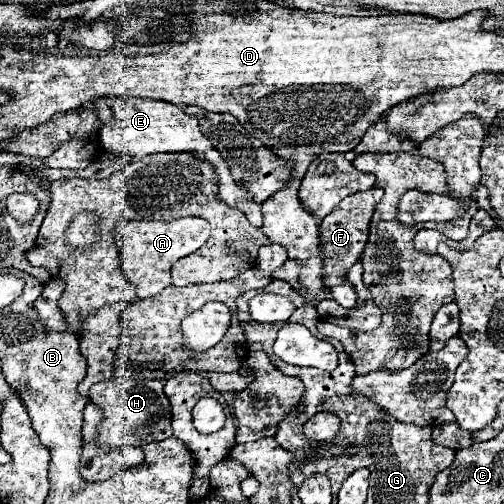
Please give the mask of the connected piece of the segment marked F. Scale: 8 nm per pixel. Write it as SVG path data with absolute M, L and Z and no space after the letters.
M372 187L364 193L350 195L344 201L340 201L330 215L326 215L322 219L322 225L320 225L320 253L322 253L322 261L324 261L322 263L322 269L324 269L322 283L332 293L332 299L338 301L342 307L356 305L356 293L344 277L364 251L364 245L368 241L368 225L370 225L372 213L374 213L378 201L382 199L382 195L384 195L384 191L380 187Z

